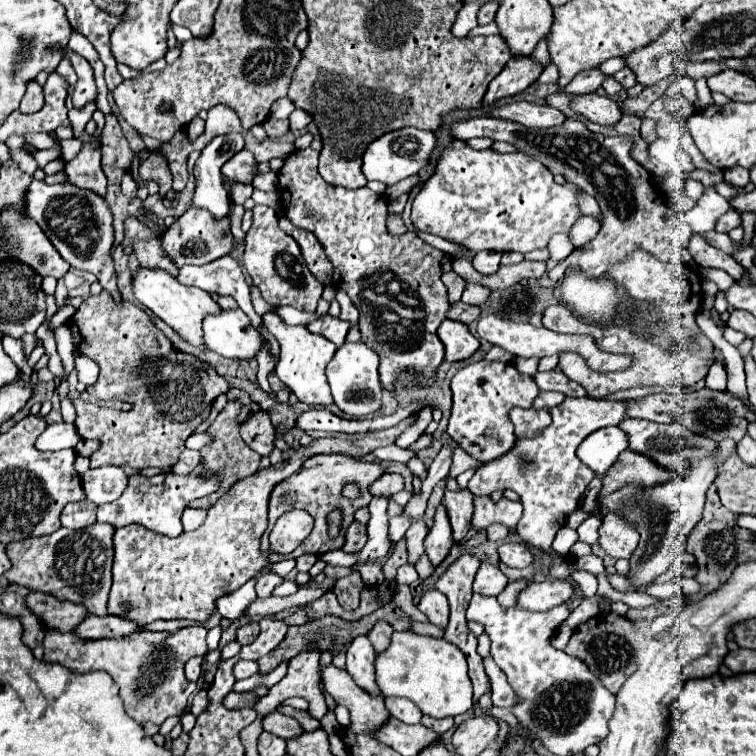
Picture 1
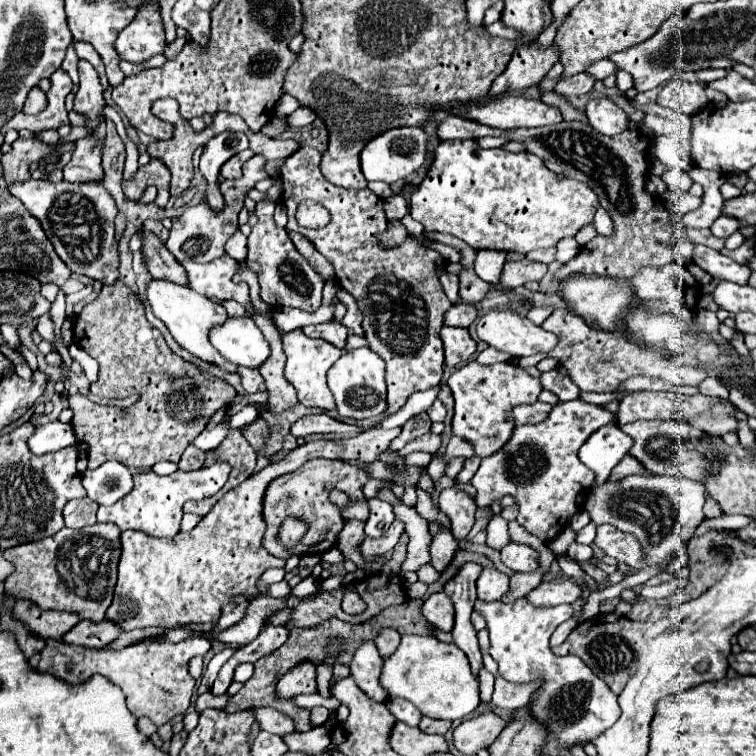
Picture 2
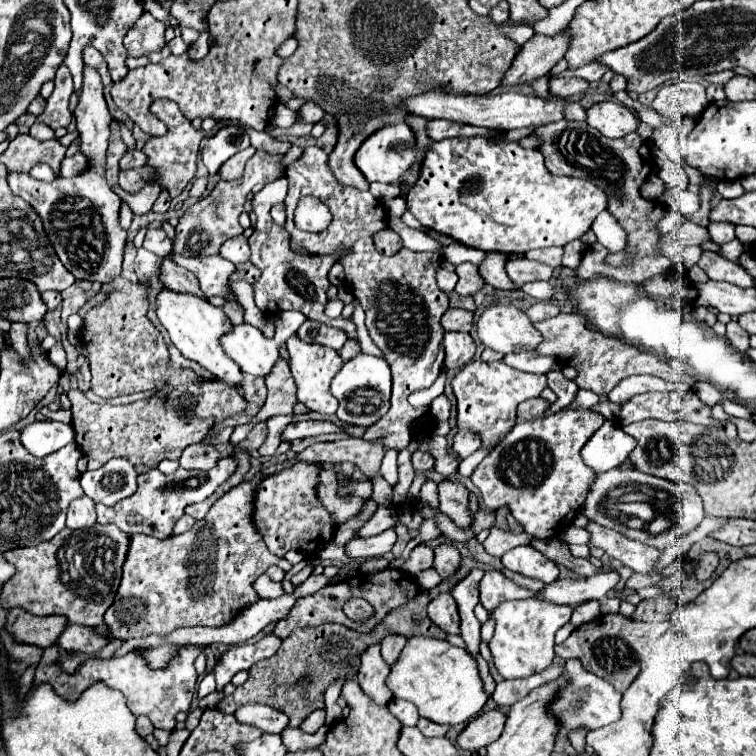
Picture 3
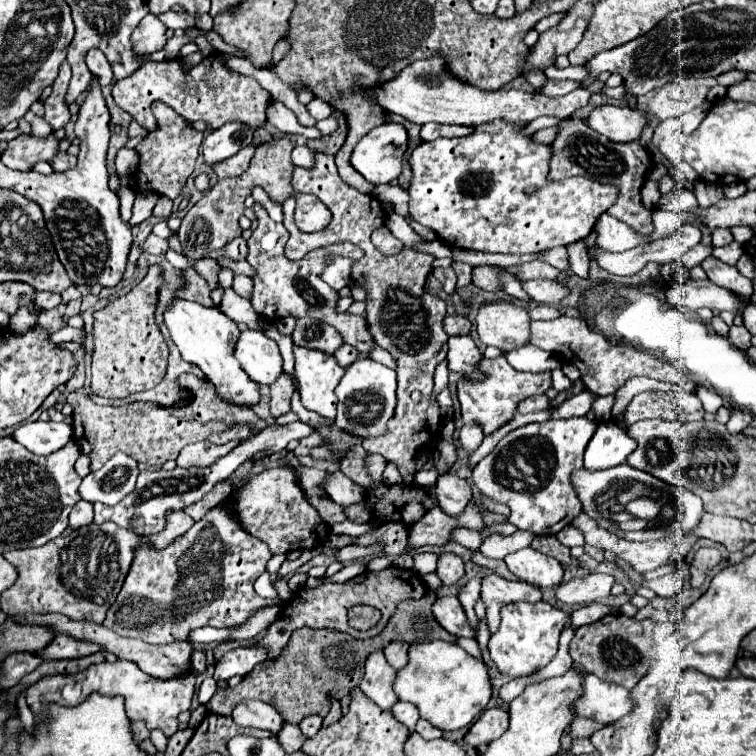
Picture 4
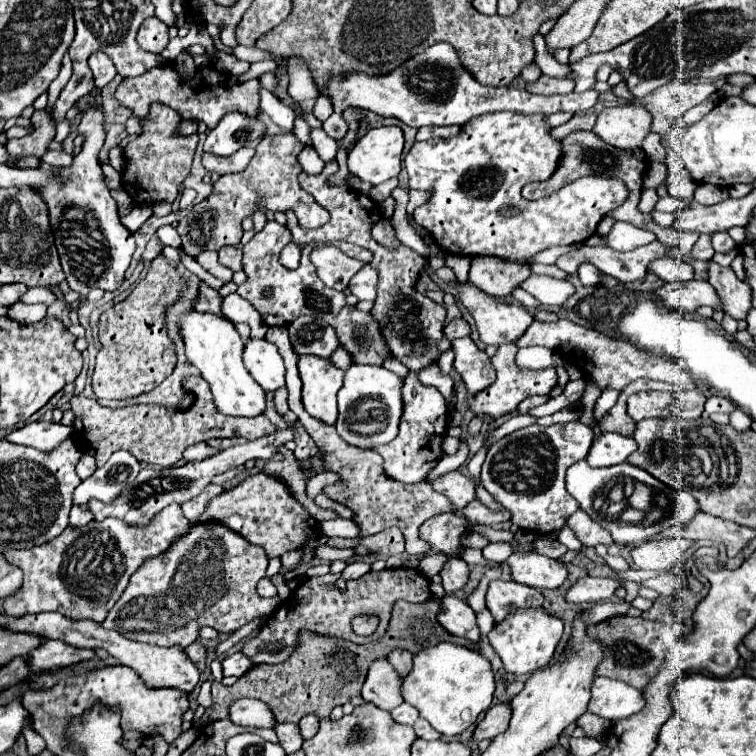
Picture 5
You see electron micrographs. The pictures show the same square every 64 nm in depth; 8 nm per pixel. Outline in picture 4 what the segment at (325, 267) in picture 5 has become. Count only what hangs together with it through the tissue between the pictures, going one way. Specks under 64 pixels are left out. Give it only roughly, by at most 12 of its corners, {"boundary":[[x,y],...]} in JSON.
{"boundary":[[336,256],[322,276],[334,290],[348,286],[352,260]]}

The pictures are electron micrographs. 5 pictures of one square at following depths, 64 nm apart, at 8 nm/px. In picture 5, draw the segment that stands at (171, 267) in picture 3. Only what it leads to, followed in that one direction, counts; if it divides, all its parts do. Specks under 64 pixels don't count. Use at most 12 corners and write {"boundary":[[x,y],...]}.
{"boundary":[[206,282],[200,292],[194,308],[222,314],[222,298]]}

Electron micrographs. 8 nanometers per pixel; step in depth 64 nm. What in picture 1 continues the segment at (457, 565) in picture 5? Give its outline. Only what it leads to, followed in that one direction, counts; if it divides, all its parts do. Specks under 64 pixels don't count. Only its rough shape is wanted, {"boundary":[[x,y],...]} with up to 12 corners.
{"boundary":[[440,502],[424,540],[430,562],[438,566],[454,540]]}

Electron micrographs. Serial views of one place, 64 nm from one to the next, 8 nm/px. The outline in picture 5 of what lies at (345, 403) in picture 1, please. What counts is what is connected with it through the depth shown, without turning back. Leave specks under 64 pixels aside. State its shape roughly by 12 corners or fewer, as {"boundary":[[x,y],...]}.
{"boundary":[[352,364],[338,434],[358,448],[396,436],[400,378]]}

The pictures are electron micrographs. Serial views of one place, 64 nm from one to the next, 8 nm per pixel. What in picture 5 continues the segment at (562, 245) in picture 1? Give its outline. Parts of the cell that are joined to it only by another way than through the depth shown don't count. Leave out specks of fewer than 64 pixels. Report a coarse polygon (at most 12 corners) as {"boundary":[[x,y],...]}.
{"boundary":[[590,262],[578,266],[578,276],[586,286],[600,284],[598,268]]}

